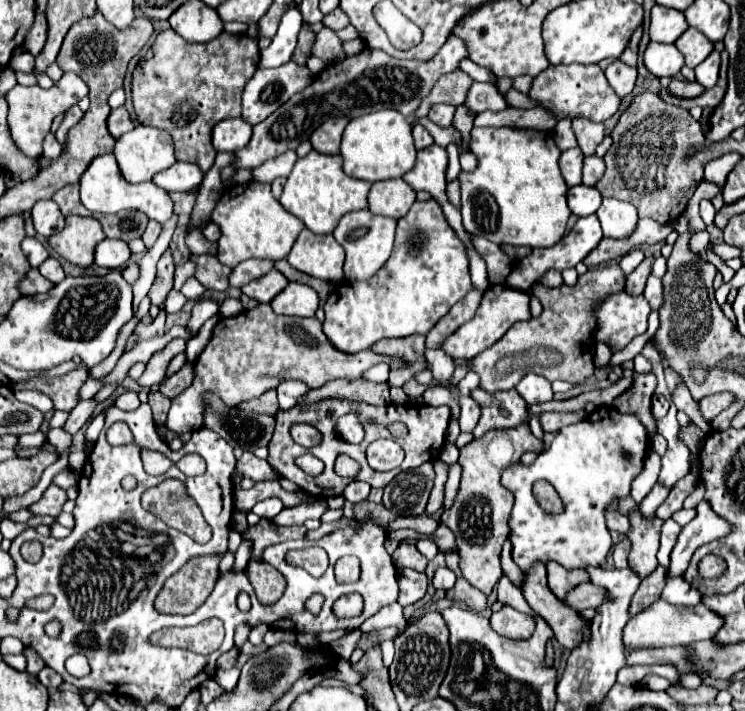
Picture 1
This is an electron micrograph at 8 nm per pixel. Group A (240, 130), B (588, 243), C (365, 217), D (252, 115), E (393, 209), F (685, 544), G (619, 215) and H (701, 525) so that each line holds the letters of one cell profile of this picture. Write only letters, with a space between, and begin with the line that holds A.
A
B
C
D
E
F H
G

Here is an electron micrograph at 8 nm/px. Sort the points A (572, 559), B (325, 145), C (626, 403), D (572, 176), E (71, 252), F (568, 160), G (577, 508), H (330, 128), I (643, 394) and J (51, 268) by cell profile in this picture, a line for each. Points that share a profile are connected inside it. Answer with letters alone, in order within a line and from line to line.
A G
B H
C I
D F
E
J

